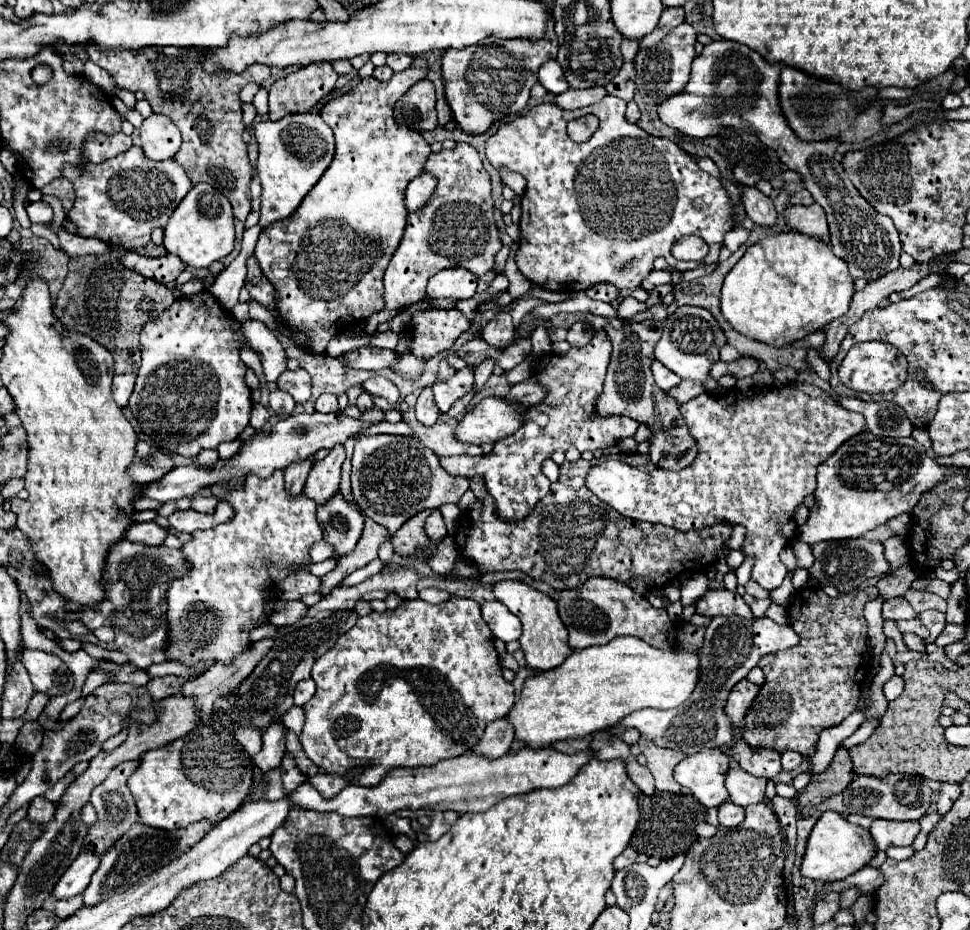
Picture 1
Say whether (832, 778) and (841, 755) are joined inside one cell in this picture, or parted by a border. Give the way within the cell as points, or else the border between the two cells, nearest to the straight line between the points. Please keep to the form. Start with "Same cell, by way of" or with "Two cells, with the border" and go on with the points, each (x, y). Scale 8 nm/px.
Same cell, by way of (843, 769)

